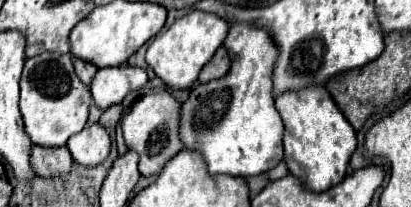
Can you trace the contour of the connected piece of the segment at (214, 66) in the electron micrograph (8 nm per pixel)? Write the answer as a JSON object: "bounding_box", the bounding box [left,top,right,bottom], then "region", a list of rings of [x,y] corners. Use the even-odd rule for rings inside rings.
{"bounding_box":[198,47,230,83],"region":[[[220,47],[214,57],[204,65],[204,69],[200,71],[198,75],[198,83],[206,83],[206,81],[212,81],[212,79],[220,79],[222,75],[226,75],[226,71],[230,69],[230,59],[228,59],[228,53],[224,47]]]}

